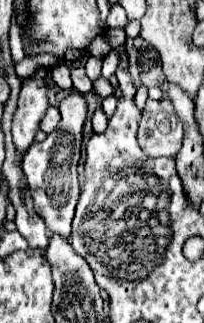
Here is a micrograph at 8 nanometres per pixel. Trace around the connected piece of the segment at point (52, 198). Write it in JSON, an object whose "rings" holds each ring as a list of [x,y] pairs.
{"rings":[[[71,91],[61,103],[61,121],[53,133],[47,135],[45,141],[33,143],[29,151],[23,155],[23,173],[27,175],[29,189],[33,195],[35,211],[43,217],[47,229],[61,237],[69,237],[71,221],[75,213],[75,205],[79,199],[79,179],[77,179],[77,165],[81,157],[81,141],[83,141],[83,125],[87,119],[87,99]]]}

